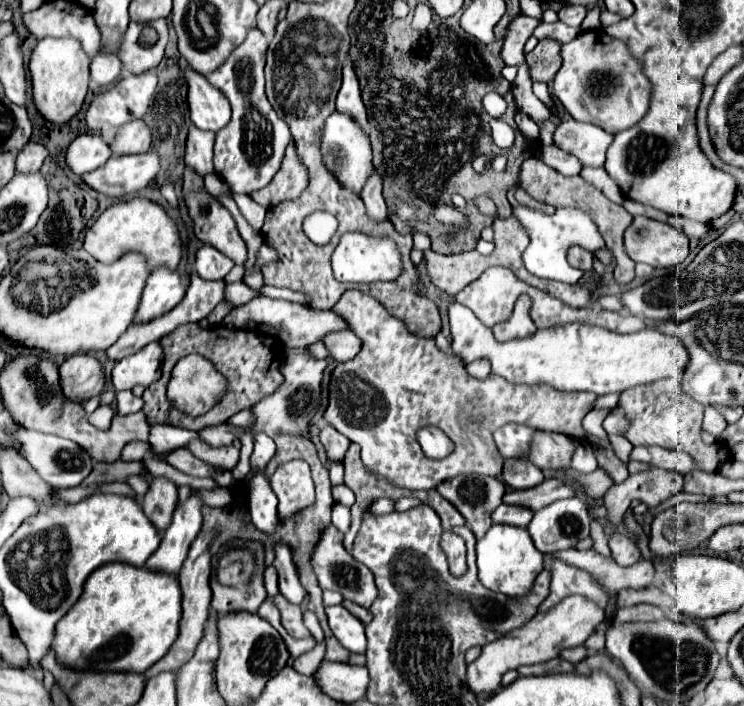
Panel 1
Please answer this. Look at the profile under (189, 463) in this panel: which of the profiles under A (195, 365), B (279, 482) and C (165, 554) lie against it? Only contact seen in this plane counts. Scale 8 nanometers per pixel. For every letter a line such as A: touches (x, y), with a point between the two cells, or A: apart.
A: apart
B: apart
C: apart

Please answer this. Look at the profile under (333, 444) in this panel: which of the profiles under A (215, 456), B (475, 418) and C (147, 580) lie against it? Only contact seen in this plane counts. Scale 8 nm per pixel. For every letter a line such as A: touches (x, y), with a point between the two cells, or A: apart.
A: apart
B: touches (340, 432)
C: apart

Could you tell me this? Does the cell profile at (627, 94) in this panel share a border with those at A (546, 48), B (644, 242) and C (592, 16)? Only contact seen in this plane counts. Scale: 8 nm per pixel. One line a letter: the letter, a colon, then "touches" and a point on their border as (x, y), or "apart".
A: touches (560, 66)
B: apart
C: touches (591, 30)

